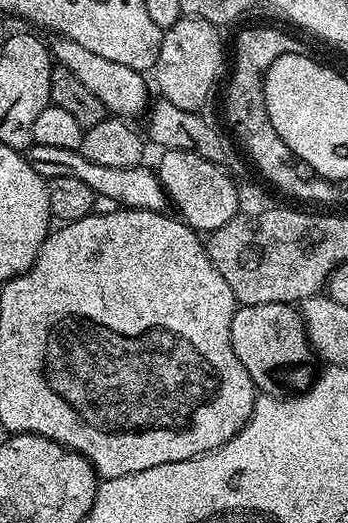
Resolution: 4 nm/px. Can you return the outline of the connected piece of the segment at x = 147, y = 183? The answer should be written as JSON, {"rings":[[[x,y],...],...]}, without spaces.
{"rings":[[[32,144],[27,150],[27,160],[30,167],[40,177],[59,179],[83,179],[87,187],[96,193],[98,198],[109,201],[117,201],[118,206],[127,209],[150,209],[156,213],[162,212],[167,205],[167,196],[164,186],[158,179],[152,168],[145,169],[144,164],[132,165],[131,167],[103,167],[100,163],[91,163],[80,151],[67,147],[43,147]]]}

